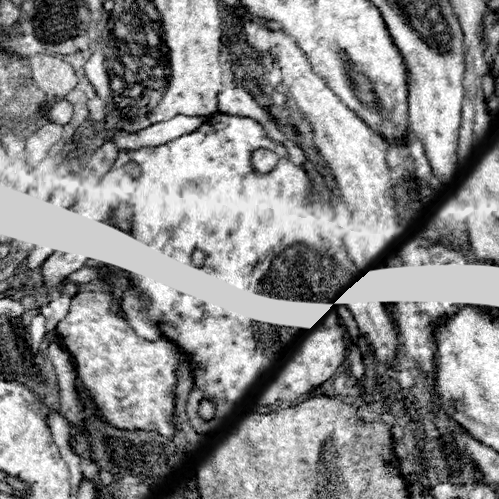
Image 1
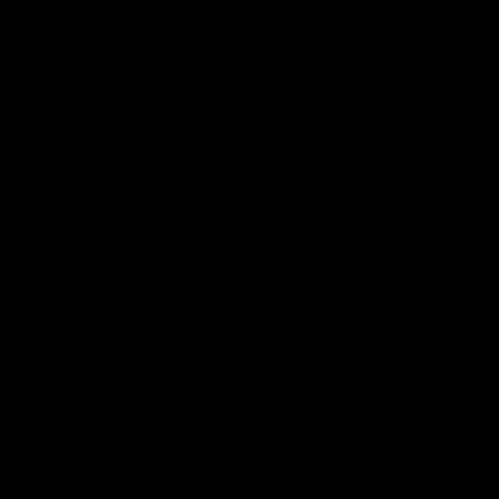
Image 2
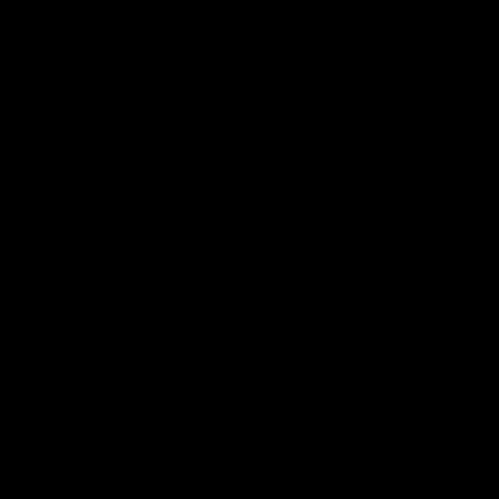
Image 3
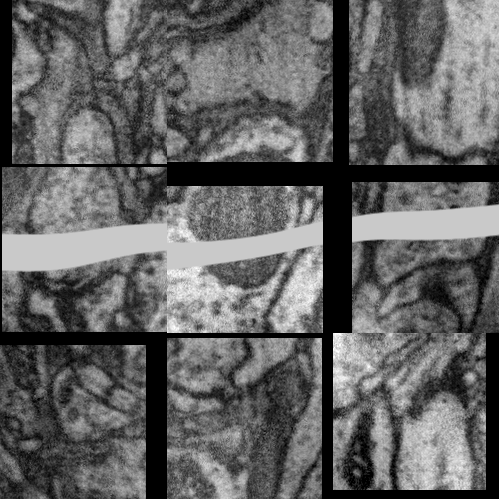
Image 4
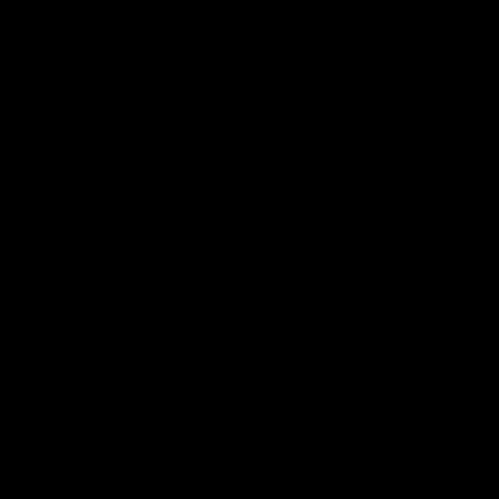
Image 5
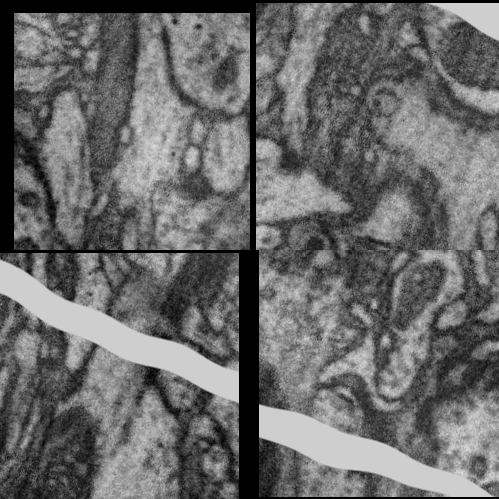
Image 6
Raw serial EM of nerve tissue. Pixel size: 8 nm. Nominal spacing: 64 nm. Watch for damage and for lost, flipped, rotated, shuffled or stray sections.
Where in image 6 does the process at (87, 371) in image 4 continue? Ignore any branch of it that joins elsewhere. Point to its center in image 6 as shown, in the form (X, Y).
(452, 315)

